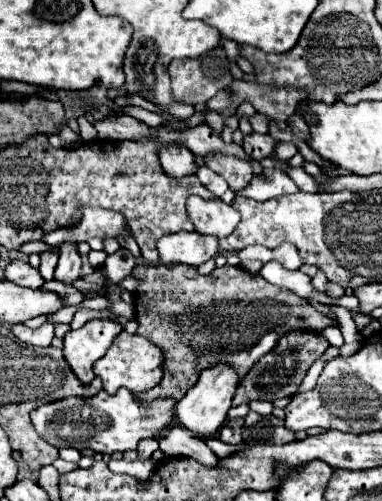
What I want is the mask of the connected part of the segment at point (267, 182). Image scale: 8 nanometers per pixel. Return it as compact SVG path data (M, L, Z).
M264 168L260 174L252 176L246 188L236 190L238 196L246 196L252 200L266 200L294 192L298 192L298 186L278 168Z

